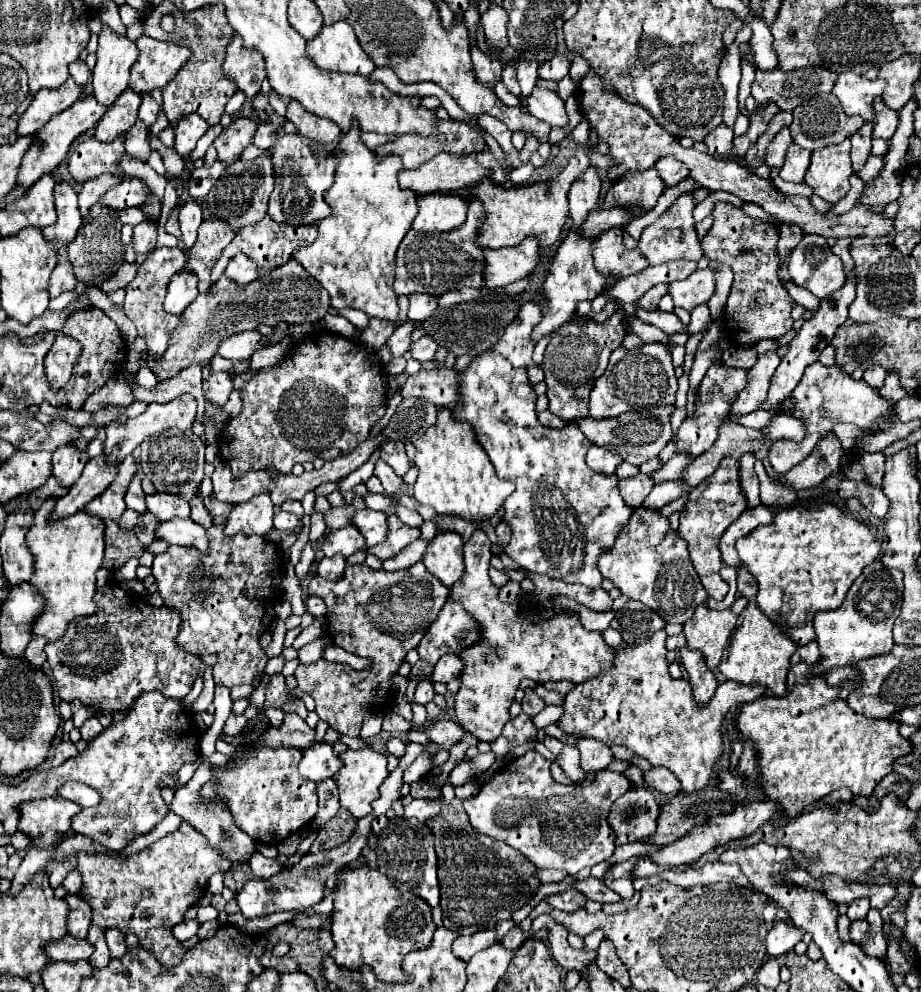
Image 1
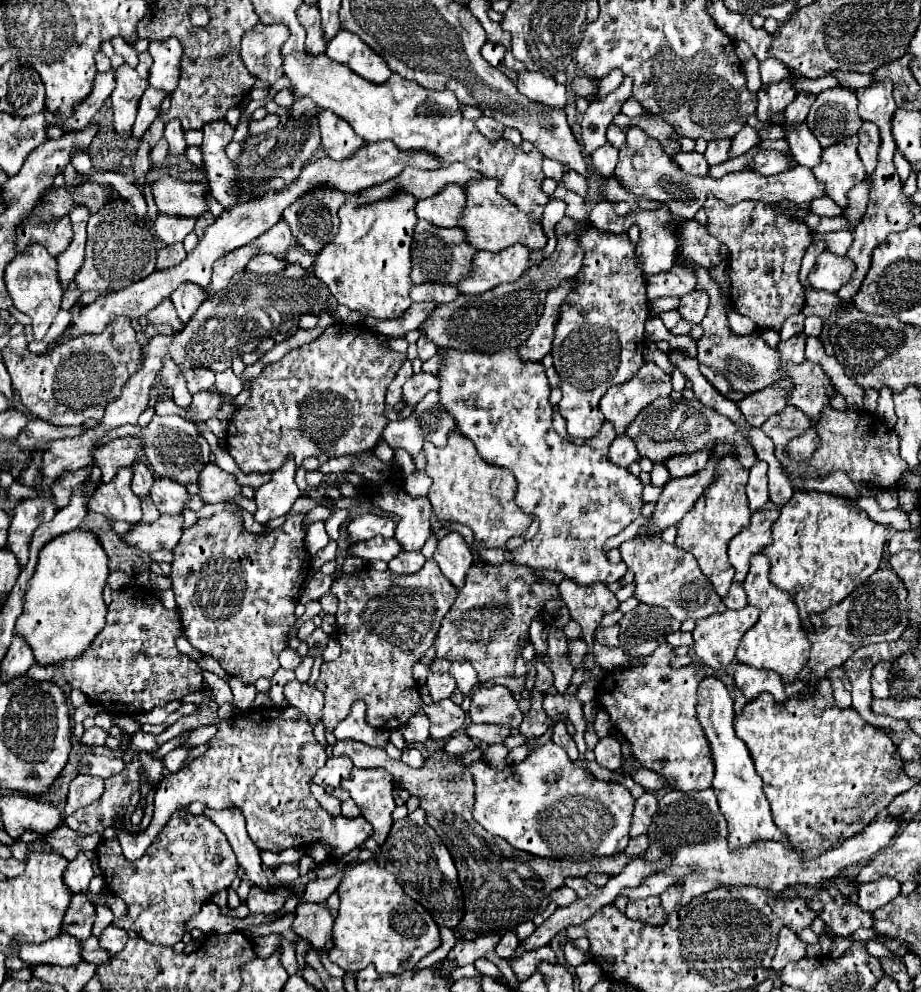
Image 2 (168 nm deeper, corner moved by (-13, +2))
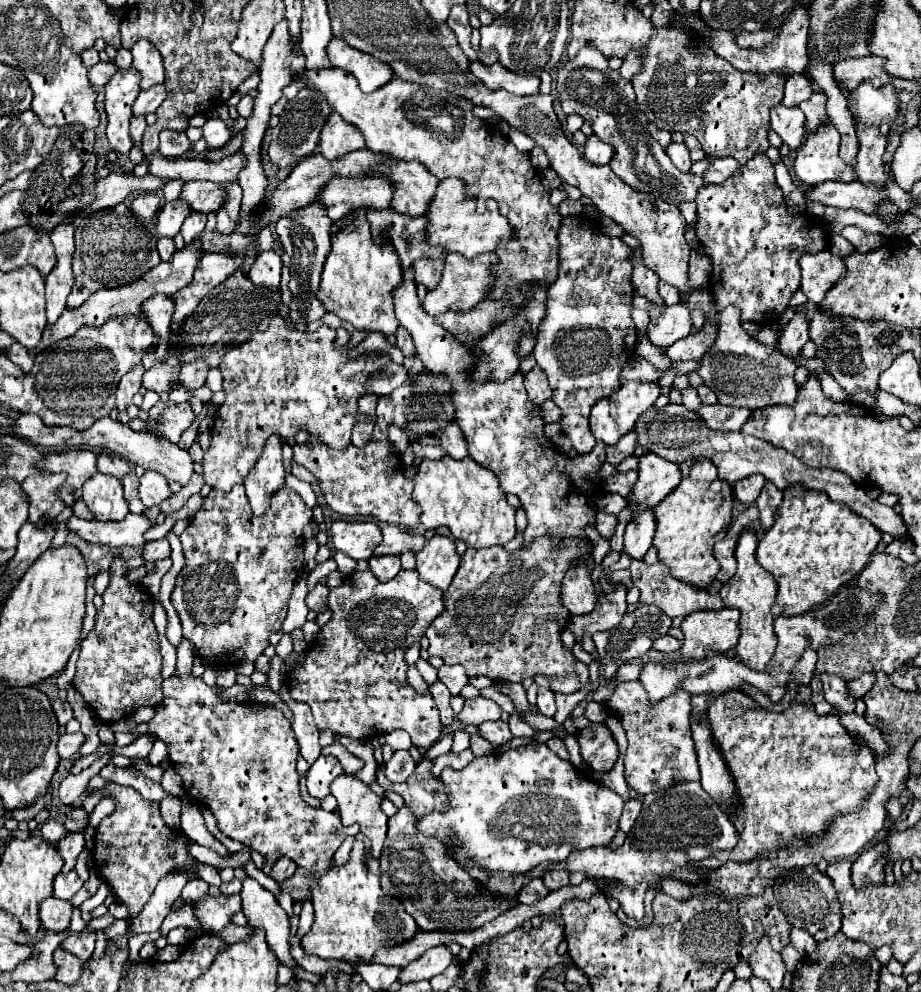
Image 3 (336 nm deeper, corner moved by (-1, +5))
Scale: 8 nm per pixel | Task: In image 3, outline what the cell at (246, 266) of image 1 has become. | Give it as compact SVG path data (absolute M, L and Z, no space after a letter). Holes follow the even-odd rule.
M261 251L255 257L255 265L251 265L249 279L257 287L267 287L267 289L279 289L281 281L281 259L275 251Z

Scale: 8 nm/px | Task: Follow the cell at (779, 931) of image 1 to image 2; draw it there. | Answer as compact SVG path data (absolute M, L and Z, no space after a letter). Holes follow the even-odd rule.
M783 928L781 934L779 934L779 946L777 946L777 952L773 956L771 968L779 972L787 962L801 960L805 956L805 950L807 950L805 946L807 944L801 942L795 932L791 932L789 928Z

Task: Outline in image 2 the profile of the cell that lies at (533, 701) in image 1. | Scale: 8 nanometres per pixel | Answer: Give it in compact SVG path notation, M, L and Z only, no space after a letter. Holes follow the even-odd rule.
M555 694L555 696L545 696L545 712L549 716L567 716L575 730L577 730L577 748L579 751L579 759L585 759L585 752L587 746L585 740L583 740L583 732L587 728L587 722L583 722L583 704L577 700L577 696L571 696L571 694Z

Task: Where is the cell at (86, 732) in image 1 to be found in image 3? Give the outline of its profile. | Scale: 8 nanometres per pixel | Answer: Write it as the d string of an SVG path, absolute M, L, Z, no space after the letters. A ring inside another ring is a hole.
M63 733L59 737L59 743L57 743L59 757L61 759L69 759L71 755L75 755L81 749L83 743L85 743L85 735L83 733Z

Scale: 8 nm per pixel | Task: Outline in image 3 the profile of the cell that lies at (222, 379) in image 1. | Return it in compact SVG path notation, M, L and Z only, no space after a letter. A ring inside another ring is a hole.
M159 401L149 409L149 427L157 433L163 433L171 443L181 439L181 433L193 423L195 413L189 403Z

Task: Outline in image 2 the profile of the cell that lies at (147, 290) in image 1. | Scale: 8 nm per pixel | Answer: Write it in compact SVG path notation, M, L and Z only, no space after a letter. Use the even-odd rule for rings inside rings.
M169 298L163 300L163 302L161 302L157 308L153 308L151 312L147 312L147 318L149 318L151 324L171 324L177 332L183 328L183 326L179 324L179 318L175 316L175 308L173 308L173 304L171 304Z

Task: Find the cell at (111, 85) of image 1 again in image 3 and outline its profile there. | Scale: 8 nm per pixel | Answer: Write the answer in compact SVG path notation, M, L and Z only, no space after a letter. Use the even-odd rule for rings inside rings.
M135 67L119 69L105 85L105 111L107 111L107 139L111 147L127 155L133 147L129 137L129 121L133 117L131 105L139 93L139 71Z

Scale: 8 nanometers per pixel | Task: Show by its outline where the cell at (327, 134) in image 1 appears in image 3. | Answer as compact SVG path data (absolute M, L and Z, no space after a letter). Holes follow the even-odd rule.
M331 113L331 117L327 119L327 125L323 125L321 129L321 139L319 139L321 155L331 161L363 147L365 147L365 141L359 129L345 123L337 113Z

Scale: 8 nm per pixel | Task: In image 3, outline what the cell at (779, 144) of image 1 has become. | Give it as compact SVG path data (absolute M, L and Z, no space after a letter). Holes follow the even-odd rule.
M717 157L711 159L711 167L707 169L707 173L703 175L705 185L711 183L723 183L727 177L731 177L735 171L739 169L739 163L733 157Z

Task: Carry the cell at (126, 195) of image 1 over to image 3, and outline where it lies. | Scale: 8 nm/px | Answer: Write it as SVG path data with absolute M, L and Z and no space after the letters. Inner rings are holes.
M187 181L179 199L187 201L193 211L209 213L217 211L223 203L223 189L211 181Z

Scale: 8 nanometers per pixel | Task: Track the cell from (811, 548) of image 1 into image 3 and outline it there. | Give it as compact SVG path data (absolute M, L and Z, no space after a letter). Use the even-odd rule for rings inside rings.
M801 485L787 487L783 493L783 501L775 511L775 521L771 529L767 529L765 537L759 541L757 547L757 561L763 569L767 569L777 581L777 607L783 615L803 615L819 605L823 605L841 585L851 581L867 563L871 553L877 549L881 541L879 529L871 525L865 517L851 513L847 505L839 505L831 501L827 493L807 491Z

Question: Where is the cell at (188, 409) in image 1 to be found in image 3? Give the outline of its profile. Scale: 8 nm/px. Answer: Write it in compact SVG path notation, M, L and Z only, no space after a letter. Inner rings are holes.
M67 449L63 453L45 453L45 459L39 463L51 473L65 471L67 483L61 489L61 499L71 505L81 497L83 483L97 473L97 453L89 449Z

